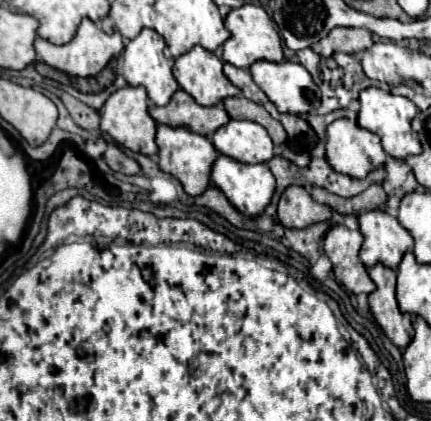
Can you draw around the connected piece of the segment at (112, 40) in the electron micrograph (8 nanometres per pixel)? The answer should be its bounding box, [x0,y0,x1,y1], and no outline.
[34,18,124,78]

